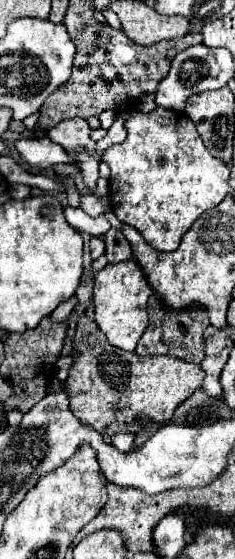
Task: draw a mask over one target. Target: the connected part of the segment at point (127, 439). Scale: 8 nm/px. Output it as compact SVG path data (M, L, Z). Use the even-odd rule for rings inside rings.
M116 433L112 437L112 445L122 453L128 453L132 449L132 443L134 443L134 435L132 433Z

